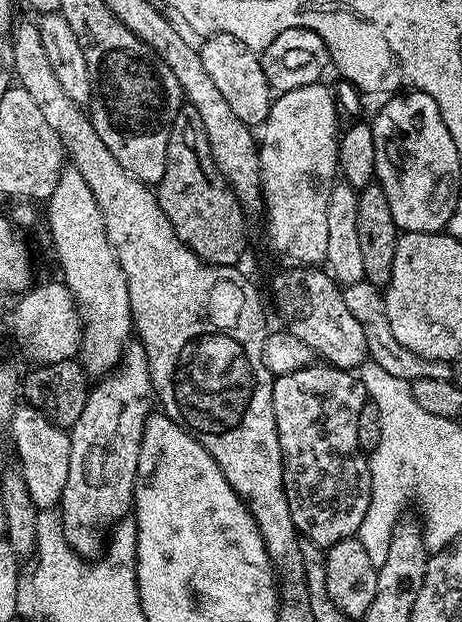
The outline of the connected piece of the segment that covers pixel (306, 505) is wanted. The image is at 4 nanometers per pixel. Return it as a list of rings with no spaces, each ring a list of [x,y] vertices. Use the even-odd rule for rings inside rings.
[[[312,364],[297,372],[280,374],[273,381],[273,416],[277,420],[277,440],[281,444],[283,457],[283,487],[285,500],[289,500],[289,513],[293,515],[293,524],[299,529],[300,535],[314,546],[326,548],[346,538],[354,538],[361,528],[361,520],[365,520],[365,512],[369,512],[369,496],[371,495],[371,463],[368,455],[358,444],[357,418],[361,408],[368,401],[363,382],[352,371],[338,370],[336,366]]]

